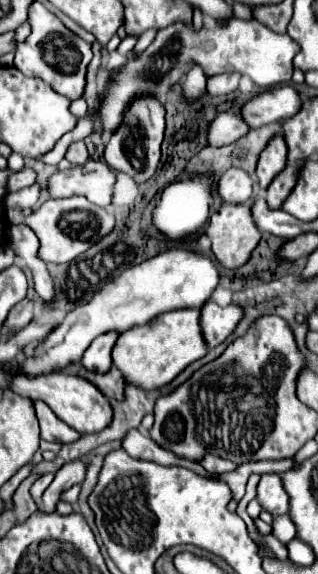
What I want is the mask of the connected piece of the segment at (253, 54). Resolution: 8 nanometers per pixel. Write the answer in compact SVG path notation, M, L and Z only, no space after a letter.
M230 17L222 23L216 23L212 29L202 27L194 31L192 23L172 23L166 29L160 29L156 39L150 43L148 49L142 53L128 57L124 65L110 71L108 87L98 93L98 107L96 113L102 119L102 127L108 133L114 133L128 111L128 103L138 97L162 97L166 95L176 83L180 83L182 67L200 65L206 77L220 75L220 73L240 73L248 75L258 87L274 87L282 83L290 83L292 79L292 59L298 51L298 45L288 37L274 33L266 25L258 23L256 19L244 21Z

